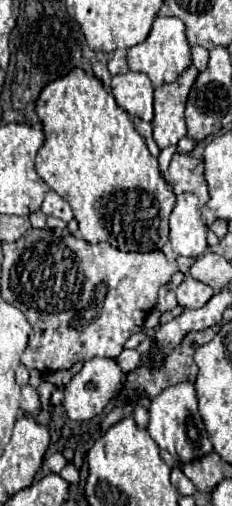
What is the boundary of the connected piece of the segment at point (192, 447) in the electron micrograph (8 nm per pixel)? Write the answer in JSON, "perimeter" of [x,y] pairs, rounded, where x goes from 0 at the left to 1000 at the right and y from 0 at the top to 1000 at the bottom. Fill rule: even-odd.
{"perimeter":[[[776,755],[759,763],[733,763],[724,771],[707,771],[698,779],[681,779],[655,791],[638,854],[647,854],[655,870],[698,889],[724,889],[741,897],[741,905],[776,917],[819,917],[853,905],[897,901],[922,889],[905,870],[897,870],[879,834],[853,818],[853,787],[845,787],[836,763],[819,755]]]}

